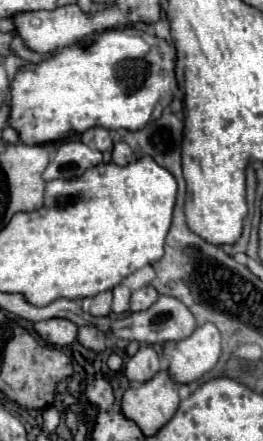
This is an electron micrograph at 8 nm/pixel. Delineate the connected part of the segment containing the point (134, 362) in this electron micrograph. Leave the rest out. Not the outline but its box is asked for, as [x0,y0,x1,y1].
[126,345,160,383]

